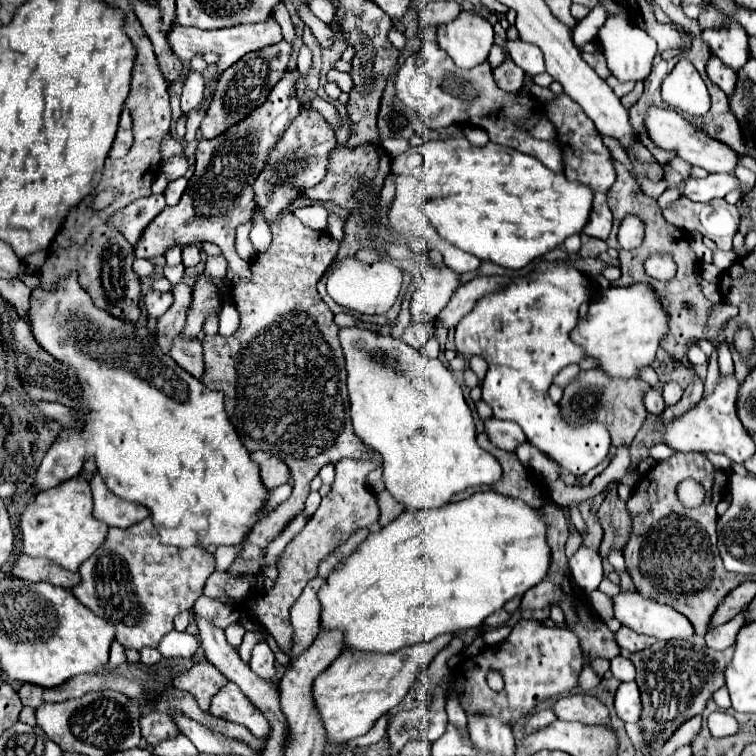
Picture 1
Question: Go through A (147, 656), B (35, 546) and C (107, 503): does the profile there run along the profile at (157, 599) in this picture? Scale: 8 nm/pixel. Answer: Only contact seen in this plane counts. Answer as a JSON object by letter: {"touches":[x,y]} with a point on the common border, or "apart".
{"A":{"touches":[147,645]},"B":{"touches":[94,550]},"C":{"touches":[129,525]}}

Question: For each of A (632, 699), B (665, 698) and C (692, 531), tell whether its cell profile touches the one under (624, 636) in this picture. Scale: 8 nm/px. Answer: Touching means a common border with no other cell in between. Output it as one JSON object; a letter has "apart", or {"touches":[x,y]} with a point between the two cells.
{"A":"apart","B":{"touches":[646,648]},"C":"apart"}

